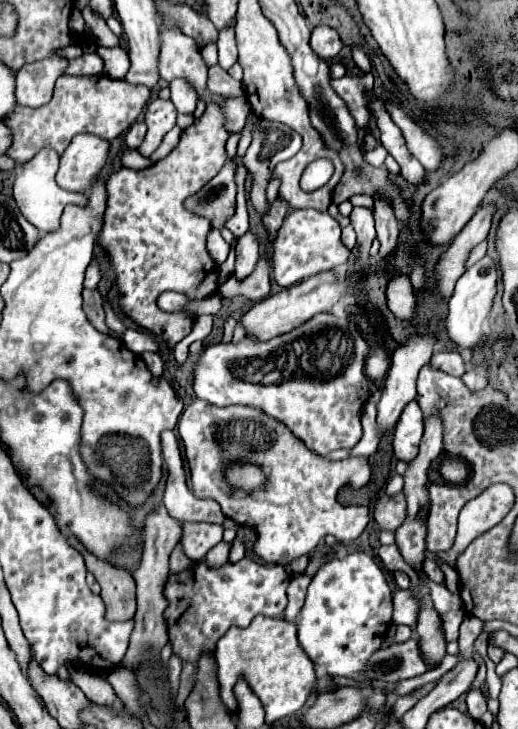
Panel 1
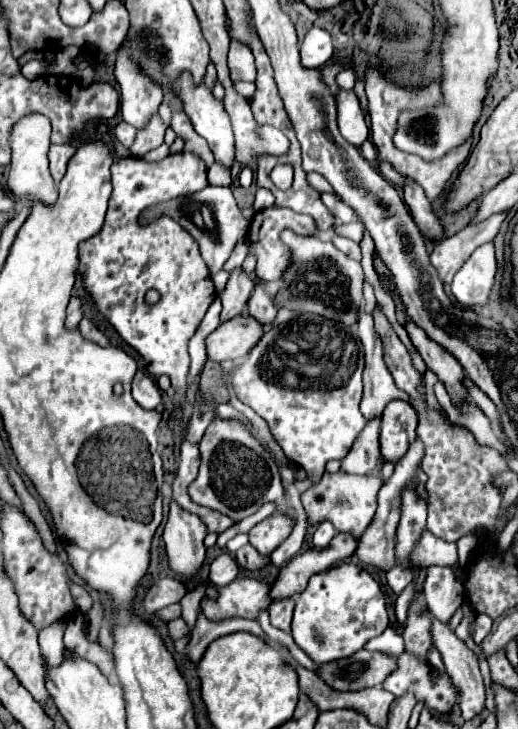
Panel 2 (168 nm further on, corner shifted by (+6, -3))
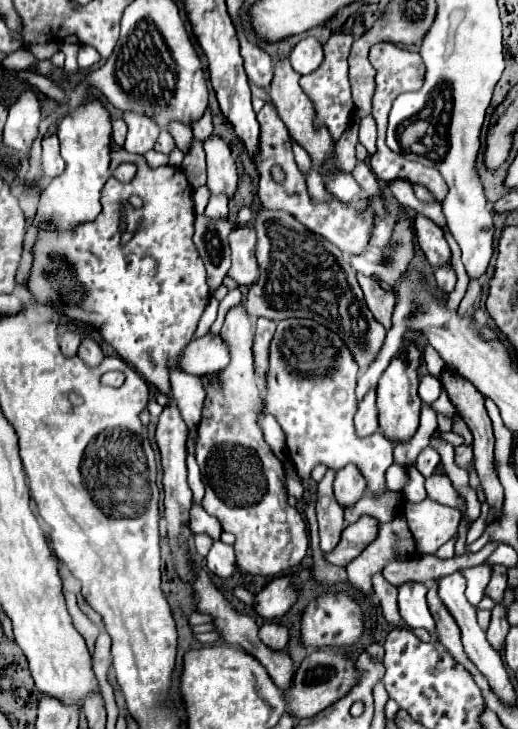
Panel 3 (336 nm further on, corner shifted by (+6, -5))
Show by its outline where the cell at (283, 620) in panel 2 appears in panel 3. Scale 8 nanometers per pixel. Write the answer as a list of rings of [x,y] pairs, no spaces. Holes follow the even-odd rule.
[[[265,622],[261,626],[261,640],[265,640],[265,644],[269,644],[269,648],[283,650],[289,642],[289,628],[279,622]]]

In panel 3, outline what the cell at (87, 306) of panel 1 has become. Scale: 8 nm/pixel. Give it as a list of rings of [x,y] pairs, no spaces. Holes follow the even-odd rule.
[[[83,338],[81,344],[79,344],[79,352],[77,354],[89,366],[97,366],[103,360],[103,350],[101,350],[101,346],[93,338]]]

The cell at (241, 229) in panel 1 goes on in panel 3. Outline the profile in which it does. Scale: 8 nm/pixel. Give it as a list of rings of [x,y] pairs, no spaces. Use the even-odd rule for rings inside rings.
[[[201,186],[197,190],[193,190],[193,198],[195,198],[195,212],[203,212],[207,202],[209,202],[209,196],[211,196],[211,190],[207,186]]]

